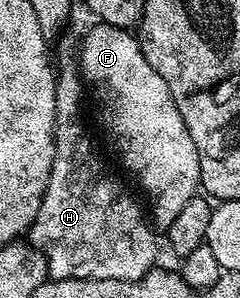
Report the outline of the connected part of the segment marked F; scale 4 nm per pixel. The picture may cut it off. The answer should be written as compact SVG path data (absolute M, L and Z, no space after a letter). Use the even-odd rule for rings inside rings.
M97 23L94 26L81 43L80 72L86 77L84 80L95 87L103 121L116 151L121 153L121 161L125 164L126 171L149 192L149 197L153 200L152 224L158 230L168 231L171 223L175 223L175 215L179 215L183 203L187 203L199 193L201 172L195 143L191 143L191 135L183 123L183 115L179 115L179 107L175 107L171 91L167 83L163 83L163 75L154 71L151 63L147 62L142 54L140 40L130 30L114 25Z

